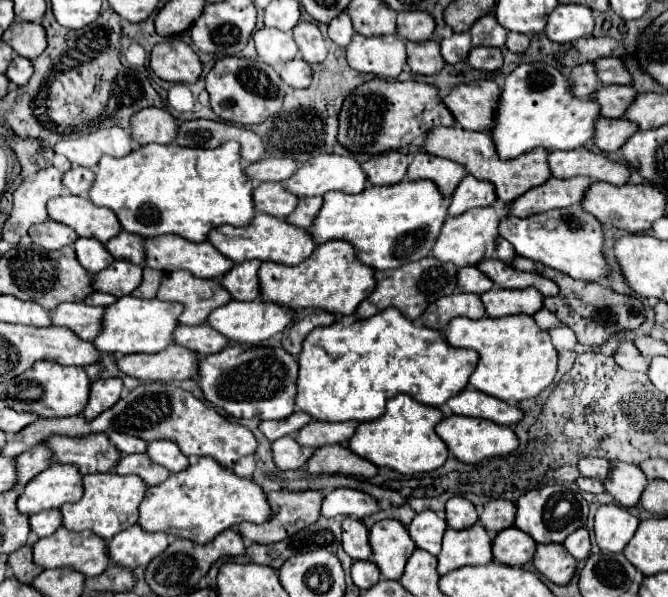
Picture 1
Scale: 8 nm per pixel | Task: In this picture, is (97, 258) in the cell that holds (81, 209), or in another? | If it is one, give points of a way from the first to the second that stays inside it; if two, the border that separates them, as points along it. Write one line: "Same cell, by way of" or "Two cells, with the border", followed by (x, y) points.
Two cells, with the border (79, 237), (84, 237), (87, 239), (95, 238), (96, 240), (99, 240), (99, 243), (104, 244)

